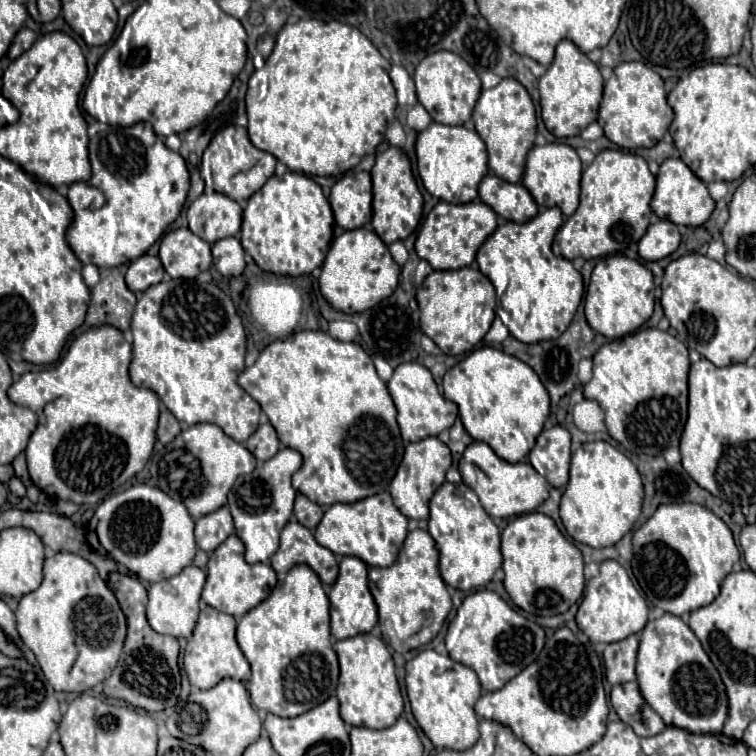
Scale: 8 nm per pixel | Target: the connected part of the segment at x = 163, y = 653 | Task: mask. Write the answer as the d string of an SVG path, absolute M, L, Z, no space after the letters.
M114 572L108 578L108 586L114 592L114 596L118 598L122 612L126 614L128 636L126 636L124 650L122 650L122 656L120 656L114 672L110 674L110 678L104 680L104 694L108 698L124 700L124 702L144 708L148 712L162 712L168 706L174 706L178 700L178 694L180 694L178 640L174 636L158 634L150 628L146 614L144 614L148 594L146 594L146 586L138 578Z

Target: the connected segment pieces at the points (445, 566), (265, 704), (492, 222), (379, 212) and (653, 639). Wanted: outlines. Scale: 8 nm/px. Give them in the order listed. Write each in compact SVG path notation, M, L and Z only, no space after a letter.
M444 482L430 500L428 532L440 550L440 574L446 584L458 590L472 590L488 584L502 566L500 530L484 512L478 496L466 484Z
M298 564L288 572L286 580L280 582L264 602L260 602L256 608L242 616L242 620L238 622L236 638L242 652L246 652L246 658L252 668L248 690L256 708L282 718L294 718L322 704L334 694L338 684L338 658L332 650L328 610L330 602L320 578L314 574L314 570L310 570L310 566Z
M480 200L468 202L468 204L450 204L450 202L438 202L430 214L426 216L418 238L416 238L416 254L430 262L436 270L458 270L464 266L470 266L474 262L474 256L482 242L496 230L498 216L490 206L486 206Z
M388 146L384 152L376 154L376 164L372 168L372 192L374 192L374 202L372 202L374 232L382 238L384 244L392 244L394 240L408 238L420 222L424 198L414 180L412 164L402 148Z
M664 614L646 624L640 638L636 674L642 696L660 714L666 726L676 726L690 734L722 732L728 710L726 688L700 640L682 618Z

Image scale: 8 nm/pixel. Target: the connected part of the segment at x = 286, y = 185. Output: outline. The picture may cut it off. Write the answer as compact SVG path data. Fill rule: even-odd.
M286 172L280 178L272 176L248 200L240 242L262 270L282 276L302 276L322 266L332 242L332 228L334 216L322 188L304 174Z

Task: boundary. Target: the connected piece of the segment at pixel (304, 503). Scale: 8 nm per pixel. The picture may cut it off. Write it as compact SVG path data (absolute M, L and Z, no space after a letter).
M296 494L296 504L294 504L294 516L296 516L296 520L302 524L302 526L306 526L306 528L310 528L310 530L314 530L316 526L318 526L318 522L322 520L322 508L318 506L318 504L314 504L312 500L308 500L304 494Z

